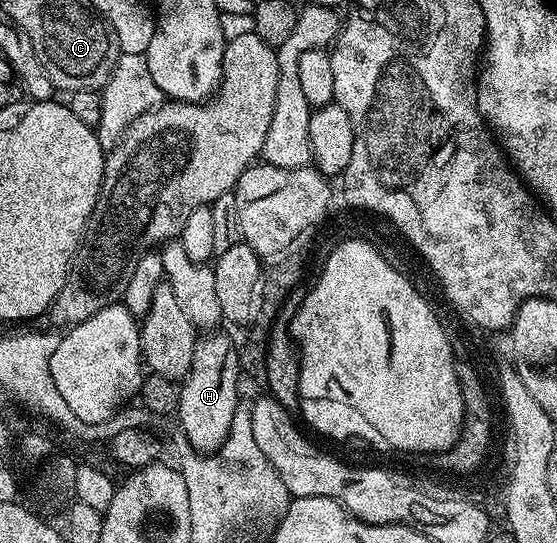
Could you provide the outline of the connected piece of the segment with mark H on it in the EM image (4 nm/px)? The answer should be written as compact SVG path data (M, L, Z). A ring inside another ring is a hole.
M206 332L199 337L192 352L192 368L181 379L178 391L176 419L182 425L185 445L201 455L221 448L230 432L233 417L240 407L238 378L240 379L240 350L226 334Z

